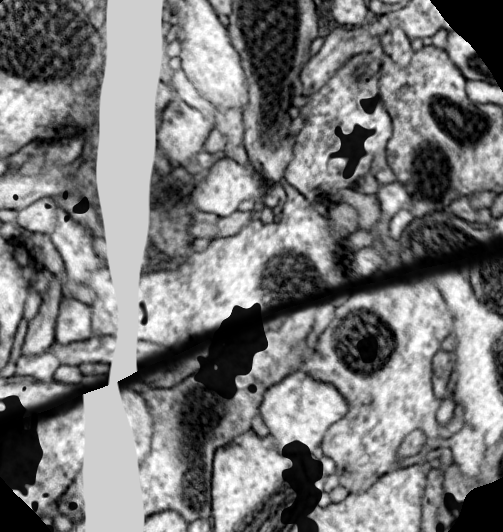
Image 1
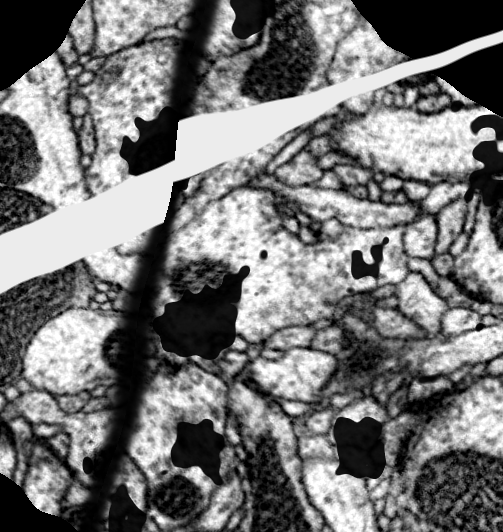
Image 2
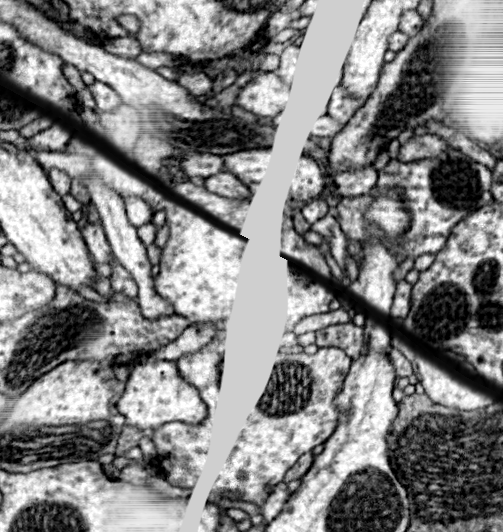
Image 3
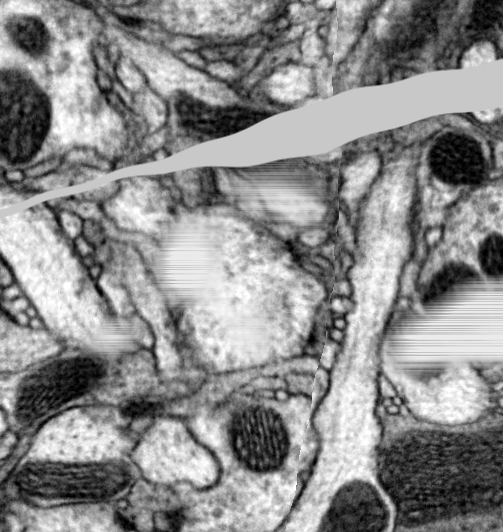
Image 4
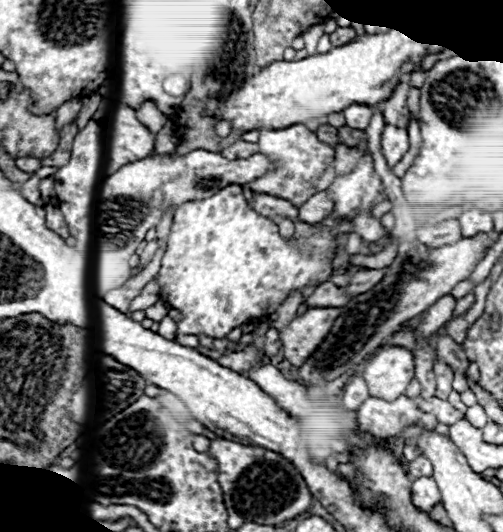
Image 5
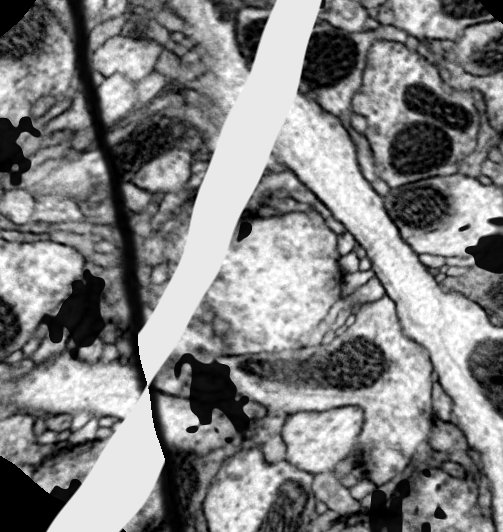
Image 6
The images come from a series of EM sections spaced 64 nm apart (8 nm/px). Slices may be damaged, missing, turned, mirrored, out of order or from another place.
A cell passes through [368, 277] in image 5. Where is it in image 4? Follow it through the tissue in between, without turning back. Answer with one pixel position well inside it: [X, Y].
[227, 182]

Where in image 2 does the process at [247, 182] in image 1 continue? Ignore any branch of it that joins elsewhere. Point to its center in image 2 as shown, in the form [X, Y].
[300, 375]

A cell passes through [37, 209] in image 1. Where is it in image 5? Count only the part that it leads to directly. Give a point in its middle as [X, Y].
[473, 221]

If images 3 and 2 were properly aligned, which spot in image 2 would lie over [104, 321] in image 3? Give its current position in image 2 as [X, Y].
[263, 96]

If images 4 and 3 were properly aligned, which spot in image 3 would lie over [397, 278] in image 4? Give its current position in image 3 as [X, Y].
[389, 297]

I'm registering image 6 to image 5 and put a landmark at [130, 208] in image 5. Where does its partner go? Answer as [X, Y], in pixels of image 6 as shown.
[334, 372]

